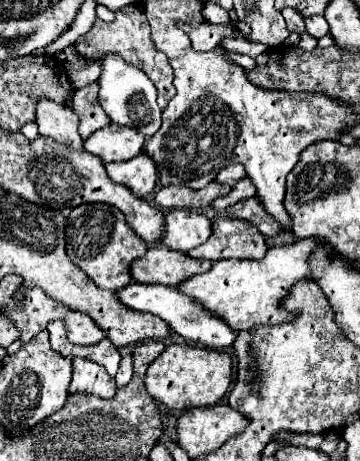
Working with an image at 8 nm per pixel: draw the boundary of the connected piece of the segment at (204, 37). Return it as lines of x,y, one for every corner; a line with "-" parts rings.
204,22
198,27
183,25
183,29
189,33
191,43
197,51
211,51
225,37
241,37
241,39
249,37
249,33
243,33
231,25
215,25
209,22

